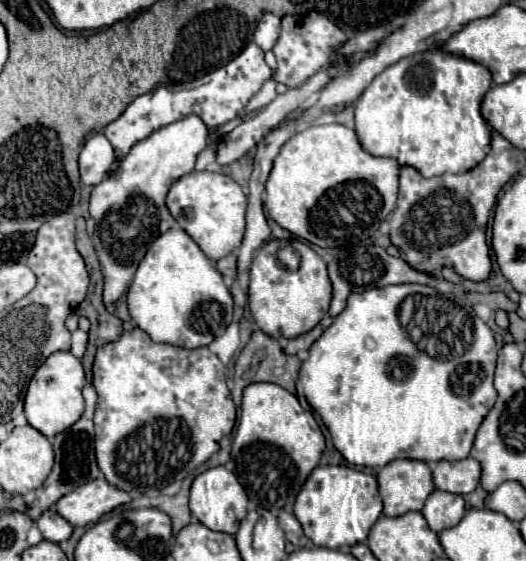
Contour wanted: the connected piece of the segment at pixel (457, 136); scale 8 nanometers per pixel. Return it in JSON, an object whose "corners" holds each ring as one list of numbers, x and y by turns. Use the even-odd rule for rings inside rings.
{"corners":[[438,48,412,54,388,66,378,74,370,88,356,102,356,134,366,152,384,158,396,158,400,166,414,166,422,176,460,174,480,164,490,150,490,126,480,114,480,102,492,84,490,72,472,60,452,56],[406,84,414,84,410,90]]}

